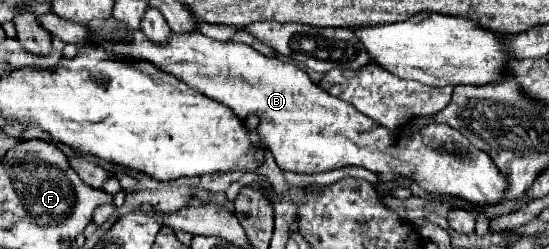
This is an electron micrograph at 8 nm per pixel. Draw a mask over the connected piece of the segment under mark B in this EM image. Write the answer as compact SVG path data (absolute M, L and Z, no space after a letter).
M115 18L109 20L93 20L93 24L87 24L89 36L95 44L101 44L105 50L113 52L117 58L123 60L147 60L157 64L161 70L175 74L179 80L183 80L193 90L229 106L237 116L259 116L259 136L265 138L267 148L275 156L275 162L281 170L301 172L301 174L315 174L315 172L327 172L343 166L363 166L371 172L381 174L381 180L393 180L395 176L409 176L429 194L441 194L441 196L459 196L475 204L501 204L501 192L505 190L505 178L501 172L497 172L497 166L485 152L479 148L473 148L461 132L447 124L429 124L421 132L415 132L411 136L399 136L371 120L369 116L361 114L355 106L349 102L331 96L329 92L321 90L307 72L303 72L295 64L281 62L277 58L267 58L259 54L255 48L247 44L237 42L219 42L213 38L203 36L201 32L191 34L171 34L169 44L153 44L151 40L145 40L143 32L133 32L131 28L125 28Z

